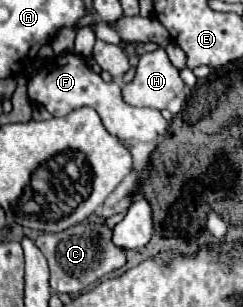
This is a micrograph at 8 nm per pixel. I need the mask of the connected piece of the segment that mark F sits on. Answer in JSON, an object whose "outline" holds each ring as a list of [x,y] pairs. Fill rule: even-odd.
{"outline":[[[62,54],[62,56],[52,58],[50,62],[46,62],[44,68],[28,80],[28,96],[34,104],[44,106],[52,116],[66,116],[68,112],[82,108],[82,106],[94,108],[98,112],[98,116],[102,118],[102,124],[106,126],[106,130],[128,148],[132,148],[138,142],[156,144],[164,138],[164,134],[168,130],[168,122],[160,114],[160,110],[128,106],[122,100],[120,82],[116,82],[116,80],[104,82],[100,78],[100,74],[92,72],[92,68],[84,62],[84,58],[80,58],[76,54]]]}

